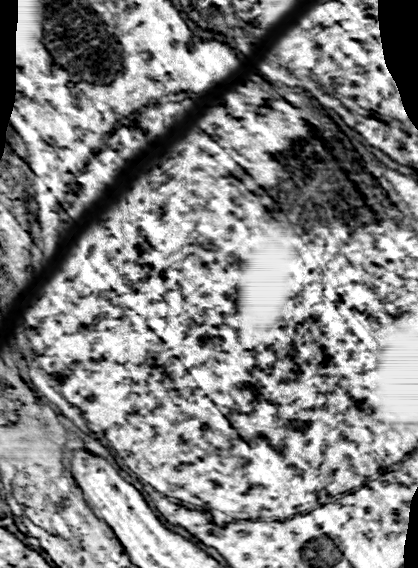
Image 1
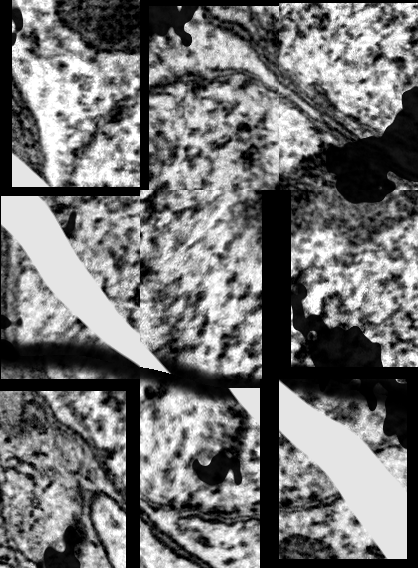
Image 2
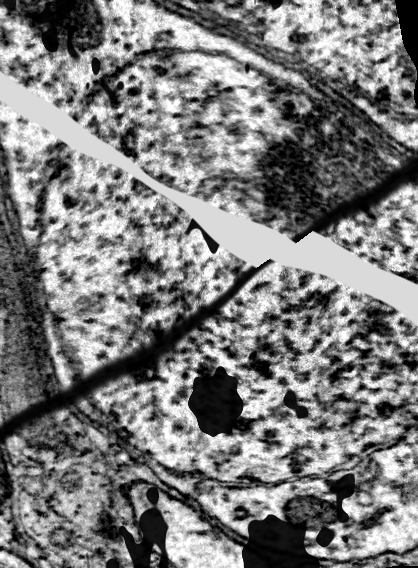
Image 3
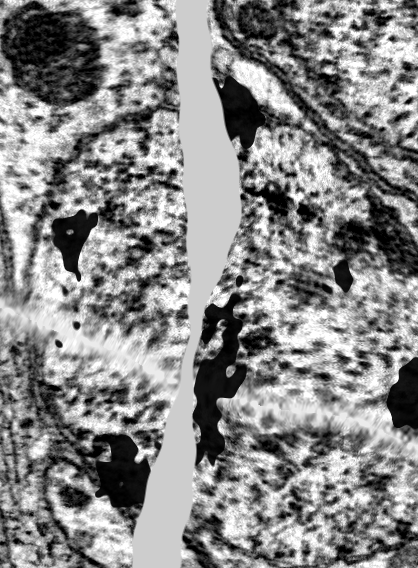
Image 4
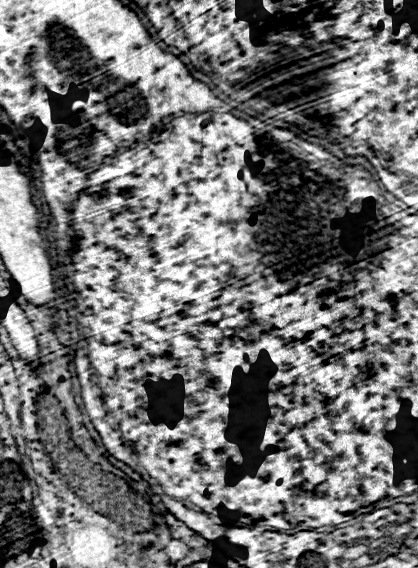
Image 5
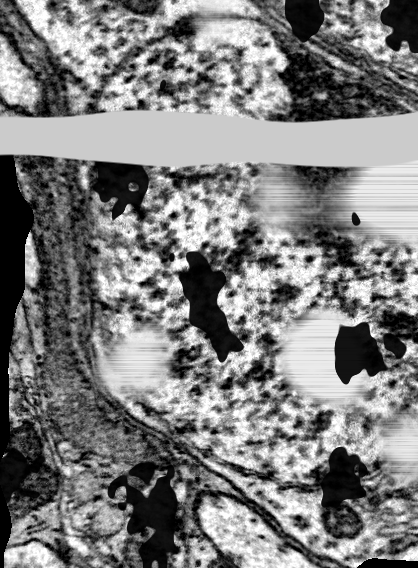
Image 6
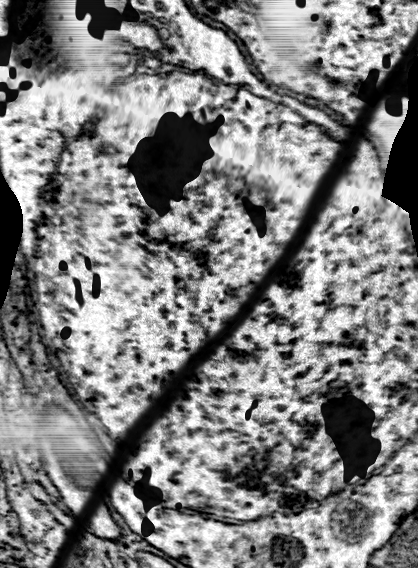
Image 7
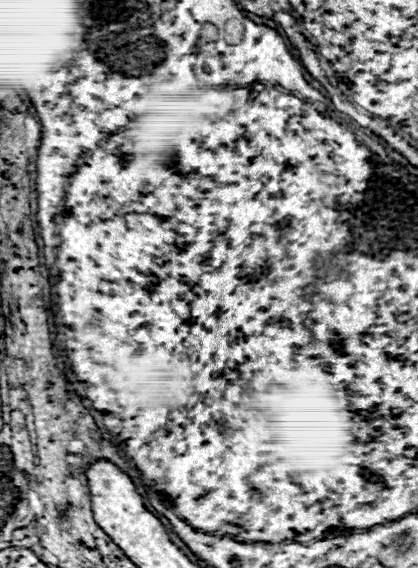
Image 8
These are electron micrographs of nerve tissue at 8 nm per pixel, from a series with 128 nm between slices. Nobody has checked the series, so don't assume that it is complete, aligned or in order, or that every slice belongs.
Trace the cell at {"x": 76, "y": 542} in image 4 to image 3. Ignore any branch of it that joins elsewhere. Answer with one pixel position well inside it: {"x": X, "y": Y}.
{"x": 193, "y": 546}

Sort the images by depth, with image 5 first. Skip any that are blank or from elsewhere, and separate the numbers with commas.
5, 6, 3, 2, 1, 8, 4, 7

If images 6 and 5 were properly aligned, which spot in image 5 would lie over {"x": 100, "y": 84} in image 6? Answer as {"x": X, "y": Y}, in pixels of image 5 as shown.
{"x": 66, "y": 179}

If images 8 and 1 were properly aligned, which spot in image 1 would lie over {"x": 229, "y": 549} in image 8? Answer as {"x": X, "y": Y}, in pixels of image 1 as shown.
{"x": 200, "y": 518}

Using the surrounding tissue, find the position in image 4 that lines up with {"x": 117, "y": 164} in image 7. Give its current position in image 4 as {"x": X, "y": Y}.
{"x": 105, "y": 182}

